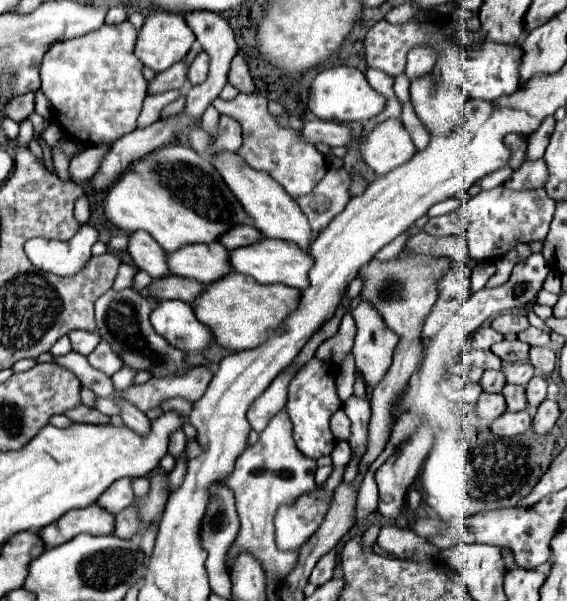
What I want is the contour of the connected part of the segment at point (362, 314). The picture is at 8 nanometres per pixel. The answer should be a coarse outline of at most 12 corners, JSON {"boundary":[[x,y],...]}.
{"boundary":[[369,302],[353,310],[355,364],[375,386],[399,338]]}

